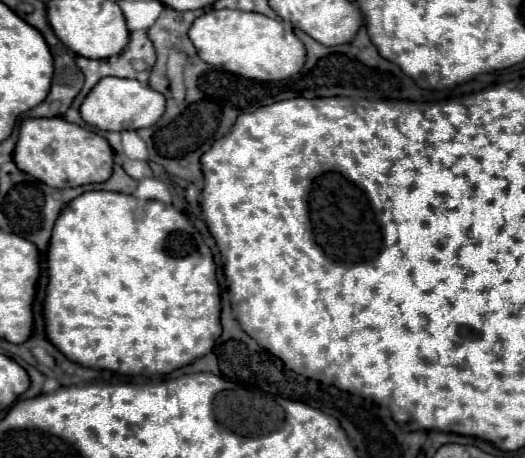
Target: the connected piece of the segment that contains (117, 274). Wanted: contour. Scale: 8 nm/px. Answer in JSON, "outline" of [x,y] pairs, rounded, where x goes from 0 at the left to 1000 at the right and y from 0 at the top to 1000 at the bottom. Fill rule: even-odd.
{"outline":[[[170,417],[139,434],[109,474],[101,496],[101,517],[90,548],[90,583],[93,583],[93,618],[90,618],[90,648],[86,648],[86,714],[93,745],[135,788],[177,801],[177,806],[208,806],[230,819],[257,819],[257,814],[291,814],[310,810],[322,814],[337,801],[349,801],[356,793],[368,793],[371,784],[394,775],[406,762],[410,740],[423,729],[421,688],[421,635],[411,607],[411,574],[398,539],[387,531],[383,509],[356,483],[356,474],[337,461],[330,448],[307,443],[307,439],[280,439],[272,448],[272,474],[265,478],[257,469],[261,461],[261,434],[253,426],[238,421],[215,421],[215,417]]]}

